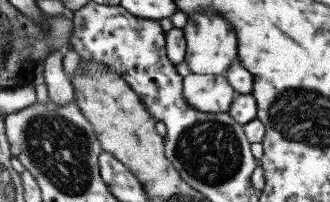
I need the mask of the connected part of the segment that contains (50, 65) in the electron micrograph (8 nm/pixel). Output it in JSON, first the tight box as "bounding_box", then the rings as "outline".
{"bounding_box":[42,50,75,106],"outline":[[[55,50],[55,52],[51,52],[51,54],[47,56],[42,64],[45,66],[43,75],[50,101],[54,101],[54,103],[58,105],[66,106],[68,103],[75,101],[75,88],[74,83],[72,83],[72,79],[68,76],[68,74],[66,74],[66,72],[64,72],[64,60],[65,51]]]}

